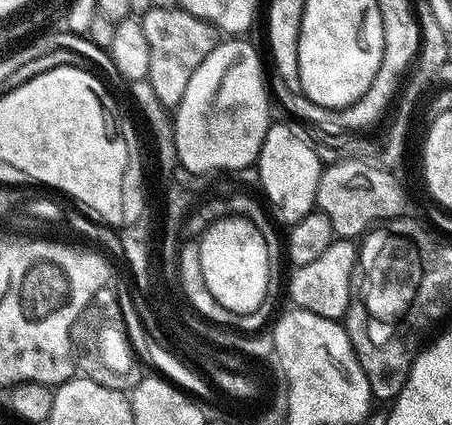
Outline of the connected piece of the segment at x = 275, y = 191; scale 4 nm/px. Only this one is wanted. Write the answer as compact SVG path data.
M289 122L270 123L256 163L261 179L260 191L265 191L264 199L272 215L285 226L299 222L303 214L314 211L319 178L323 171L322 162L316 156L314 145L308 144L291 125Z

